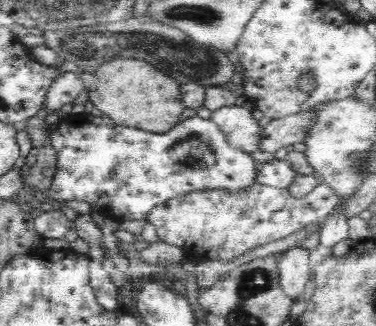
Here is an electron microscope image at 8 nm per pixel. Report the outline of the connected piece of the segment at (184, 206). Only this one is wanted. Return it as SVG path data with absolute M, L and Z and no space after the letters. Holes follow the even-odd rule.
M257 180L237 190L226 186L197 188L156 205L145 218L145 222L155 226L160 241L181 248L186 260L191 263L213 259L228 261L257 246L285 238L314 221L322 222L338 206L338 198L327 185L319 183L307 193L295 197L288 186L269 186ZM282 209L291 211L291 222L285 226L277 226L269 217Z

